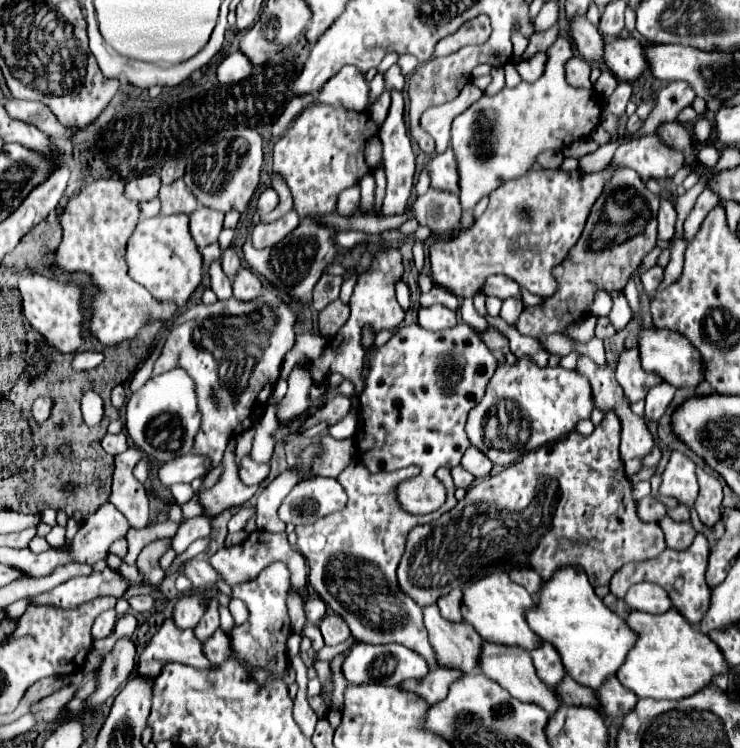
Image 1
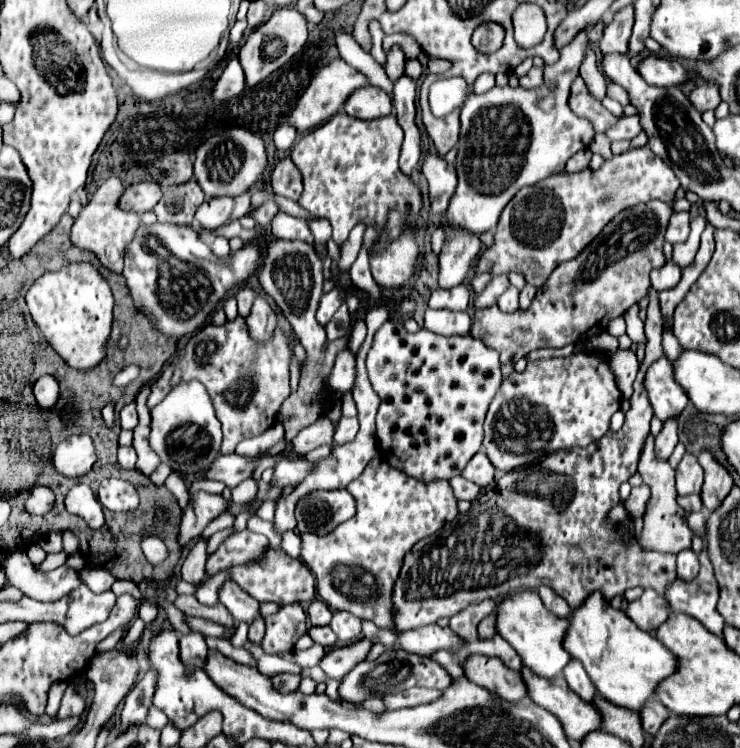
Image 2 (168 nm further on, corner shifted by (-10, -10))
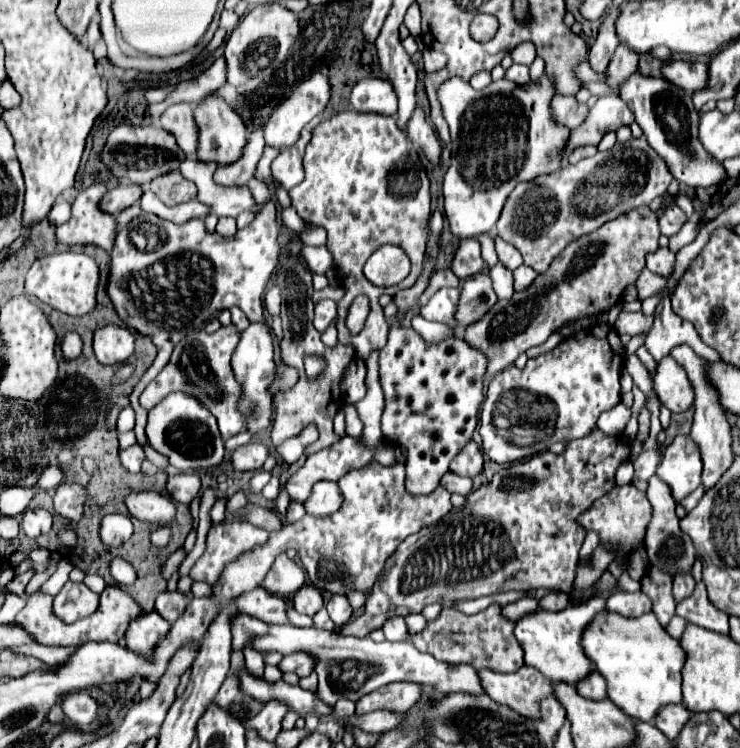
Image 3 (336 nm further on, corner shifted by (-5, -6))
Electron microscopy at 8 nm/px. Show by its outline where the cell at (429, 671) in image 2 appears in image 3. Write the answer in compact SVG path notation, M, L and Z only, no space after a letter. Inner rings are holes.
M239 614L235 620L231 620L231 634L233 644L237 650L243 650L247 640L253 642L255 650L261 654L279 652L279 654L293 654L293 652L311 652L317 656L315 672L319 674L319 688L317 696L325 704L335 704L341 698L359 700L367 692L375 692L387 684L393 682L415 682L421 686L433 686L437 692L451 694L451 692L469 692L469 694L483 694L483 688L477 678L477 670L467 664L445 664L435 660L433 656L427 656L419 652L411 642L373 642L371 638L345 638L337 636L337 630L317 630L317 628L297 628L291 624L285 626L269 626L257 618ZM331 662L335 664L331 666ZM339 666L339 670L337 670ZM329 680L329 682L327 682Z

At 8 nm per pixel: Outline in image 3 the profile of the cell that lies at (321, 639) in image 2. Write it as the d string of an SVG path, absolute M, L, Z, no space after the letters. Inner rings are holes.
M321 608L321 610L313 616L313 626L315 626L315 628L321 628L321 630L333 630L333 628L335 628L335 624L331 622L331 618L329 618L329 614L327 614L325 608Z

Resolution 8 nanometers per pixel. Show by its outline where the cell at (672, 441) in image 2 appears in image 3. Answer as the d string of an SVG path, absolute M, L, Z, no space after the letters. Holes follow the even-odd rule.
M643 450L639 454L639 458L633 462L633 466L635 466L635 478L649 480L655 474L659 462L661 462L661 452L659 450Z

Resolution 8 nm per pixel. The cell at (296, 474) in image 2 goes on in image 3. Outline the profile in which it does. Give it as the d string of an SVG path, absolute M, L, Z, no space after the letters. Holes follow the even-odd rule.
M343 436L333 446L311 454L307 462L295 474L291 474L285 488L291 498L295 498L297 502L305 502L305 498L311 494L311 486L321 478L339 478L353 468L367 466L371 460L373 452L365 450L357 442L357 438Z

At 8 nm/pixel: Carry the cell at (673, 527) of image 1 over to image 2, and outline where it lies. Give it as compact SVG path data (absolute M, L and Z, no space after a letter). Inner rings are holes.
M684 550L678 554L678 578L680 580L694 580L698 576L700 564L692 550Z

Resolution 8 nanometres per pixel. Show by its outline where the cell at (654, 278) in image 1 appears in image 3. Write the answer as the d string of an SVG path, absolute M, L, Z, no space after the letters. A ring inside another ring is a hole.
M659 248L647 256L647 268L663 278L669 278L675 268L675 254L669 248Z

